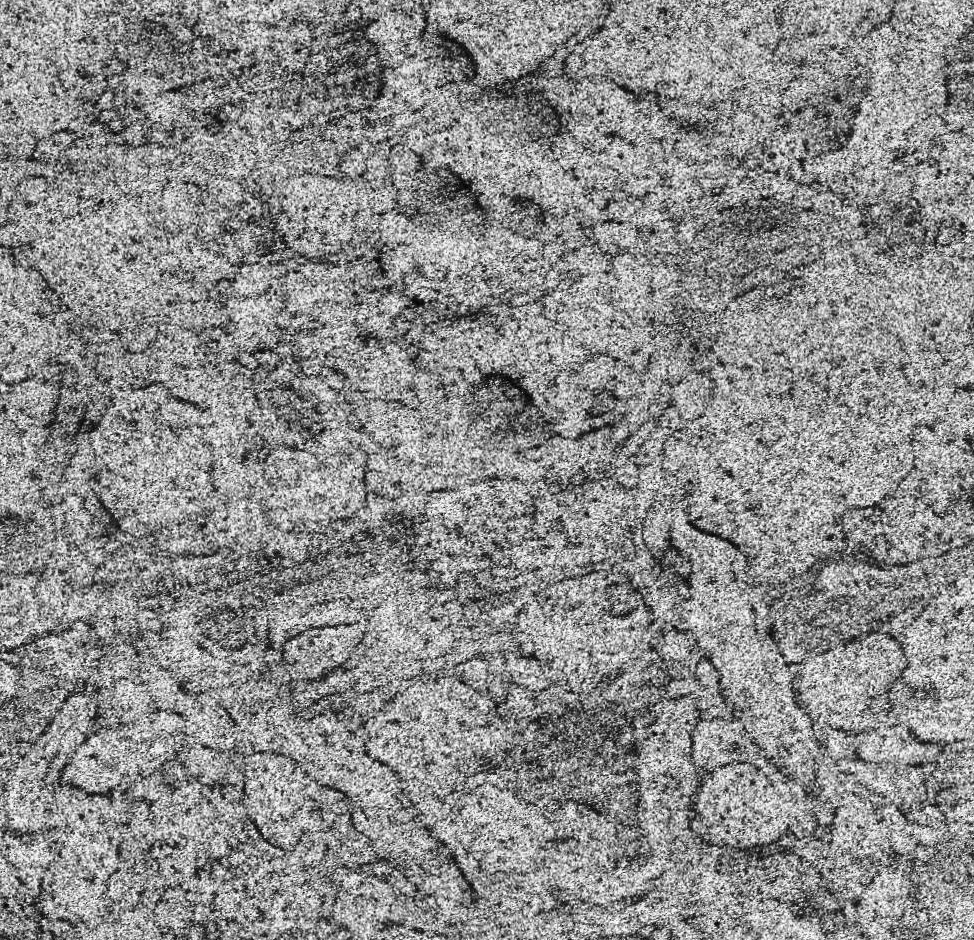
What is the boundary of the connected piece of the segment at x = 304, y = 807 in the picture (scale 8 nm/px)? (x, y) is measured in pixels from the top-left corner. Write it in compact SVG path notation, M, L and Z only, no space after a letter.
M253 753L243 763L243 807L253 819L261 835L279 849L291 849L301 839L315 839L331 829L333 821L347 811L349 799L337 789L317 785L309 775L305 775L289 757L273 753Z

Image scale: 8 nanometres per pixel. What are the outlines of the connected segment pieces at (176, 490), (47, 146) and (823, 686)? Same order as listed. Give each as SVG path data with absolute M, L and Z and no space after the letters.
M149 385L139 391L119 391L115 395L103 421L91 433L91 441L85 451L91 455L97 471L97 475L89 481L89 487L123 533L139 539L175 523L193 523L203 511L205 499L211 491L211 447L203 439L209 425L209 413L171 397L157 385Z
M41 139L33 151L33 157L39 163L57 163L63 157L63 147L57 145L53 139Z
M865 633L807 659L797 679L797 695L823 723L859 737L899 721L899 705L887 689L901 675L905 665L907 659L895 639Z

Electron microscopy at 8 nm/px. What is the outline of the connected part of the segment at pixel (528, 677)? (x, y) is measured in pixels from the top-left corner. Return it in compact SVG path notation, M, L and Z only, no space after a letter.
M503 653L503 661L511 673L511 679L517 687L523 687L527 691L543 691L547 683L541 675L541 665L537 659L523 657L521 653Z

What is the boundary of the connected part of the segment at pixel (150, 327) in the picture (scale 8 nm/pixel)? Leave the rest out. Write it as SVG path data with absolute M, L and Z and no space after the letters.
M145 323L145 325L141 325L141 329L137 331L137 339L129 345L129 351L131 351L131 353L141 353L141 351L145 351L145 349L151 345L151 341L155 339L155 335L157 335L157 325L155 325L155 323Z

